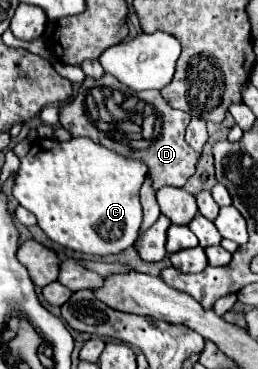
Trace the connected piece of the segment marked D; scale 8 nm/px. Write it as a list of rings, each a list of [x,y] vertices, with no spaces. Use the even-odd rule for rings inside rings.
[[[104,74],[100,80],[86,78],[78,90],[78,96],[60,108],[60,124],[72,136],[86,136],[122,156],[142,160],[148,166],[148,176],[152,176],[154,190],[162,186],[182,188],[194,174],[200,154],[194,152],[184,140],[188,122],[188,112],[170,108],[158,90],[130,90],[112,74]],[[148,118],[154,120],[154,126],[146,130]]]

